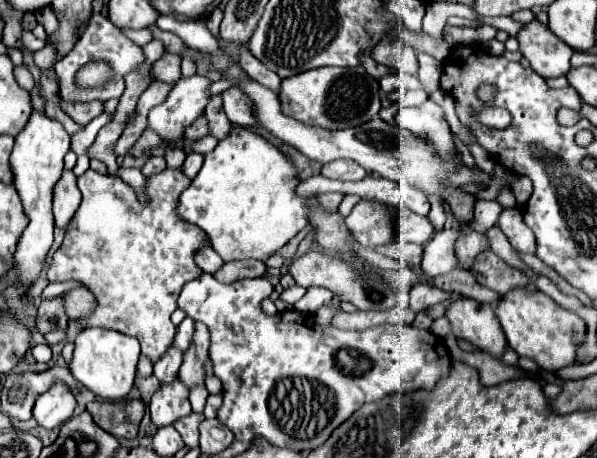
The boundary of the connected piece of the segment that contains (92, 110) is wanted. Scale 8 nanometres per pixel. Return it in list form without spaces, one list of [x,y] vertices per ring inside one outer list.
[[[59,98],[59,106],[65,114],[69,114],[77,124],[87,126],[95,116],[103,114],[103,102],[93,100],[93,102],[71,102]]]

